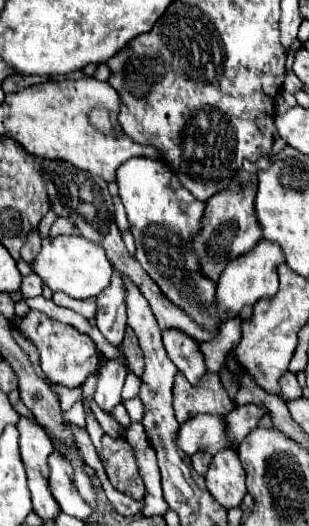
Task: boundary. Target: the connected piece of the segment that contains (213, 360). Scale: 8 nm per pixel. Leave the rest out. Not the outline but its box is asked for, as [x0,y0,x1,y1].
[199,316,241,372]

